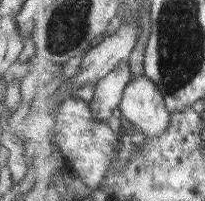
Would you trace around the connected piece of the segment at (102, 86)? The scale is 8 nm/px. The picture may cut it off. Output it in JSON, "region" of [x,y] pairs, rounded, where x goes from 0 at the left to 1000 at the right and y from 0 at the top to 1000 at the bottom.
{"region":[[[615,299],[590,308],[566,353],[473,413],[468,468],[444,502],[468,592],[522,607],[556,582],[566,542],[605,512],[615,448],[644,398],[644,343]]]}

